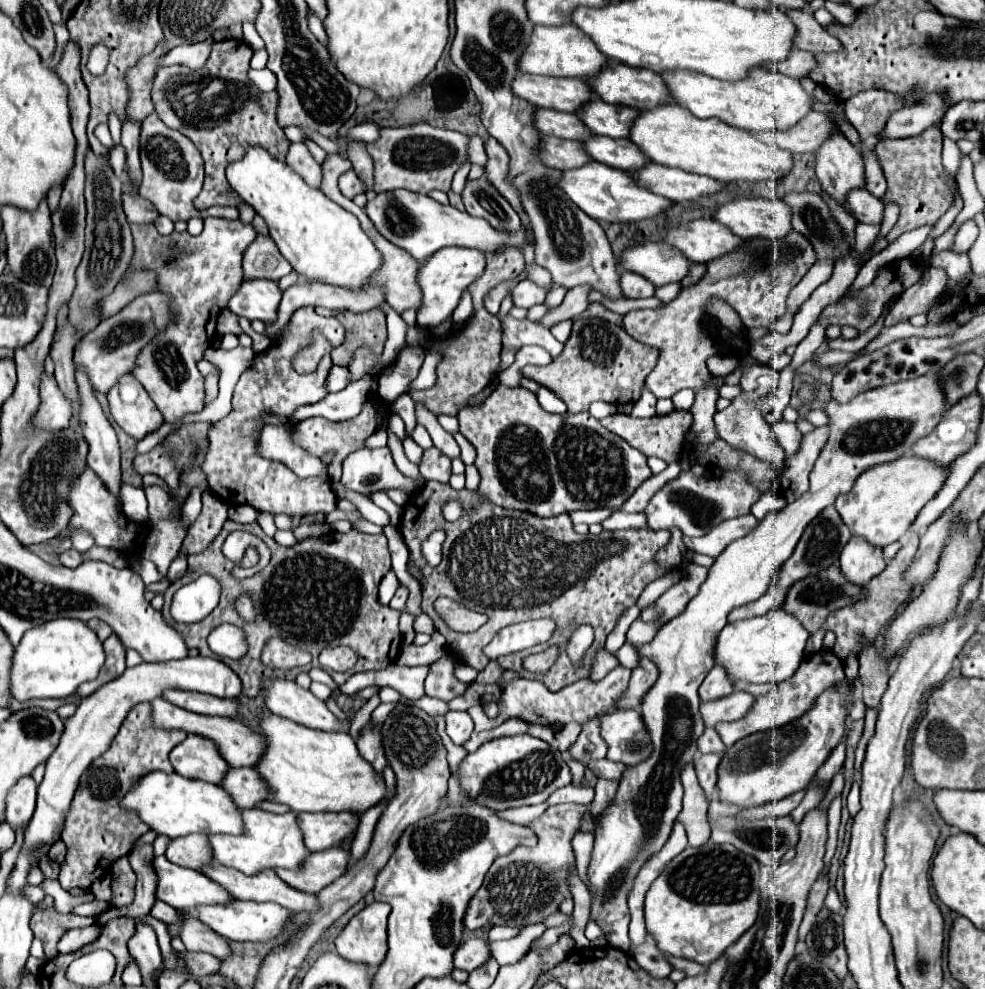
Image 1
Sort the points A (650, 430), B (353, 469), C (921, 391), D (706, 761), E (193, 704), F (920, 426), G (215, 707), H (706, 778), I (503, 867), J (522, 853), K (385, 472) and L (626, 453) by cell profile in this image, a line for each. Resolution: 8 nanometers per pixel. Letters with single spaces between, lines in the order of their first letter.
A
B K
C F
D H
E G
I J
L

